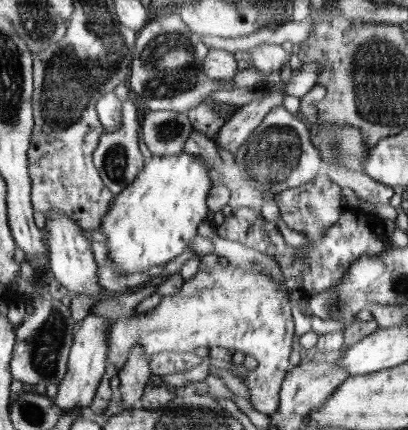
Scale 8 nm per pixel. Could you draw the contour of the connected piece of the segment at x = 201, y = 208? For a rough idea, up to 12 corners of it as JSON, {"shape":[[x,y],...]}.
{"shape":[[152,156],[102,219],[127,274],[165,265],[211,218],[205,159]]}

